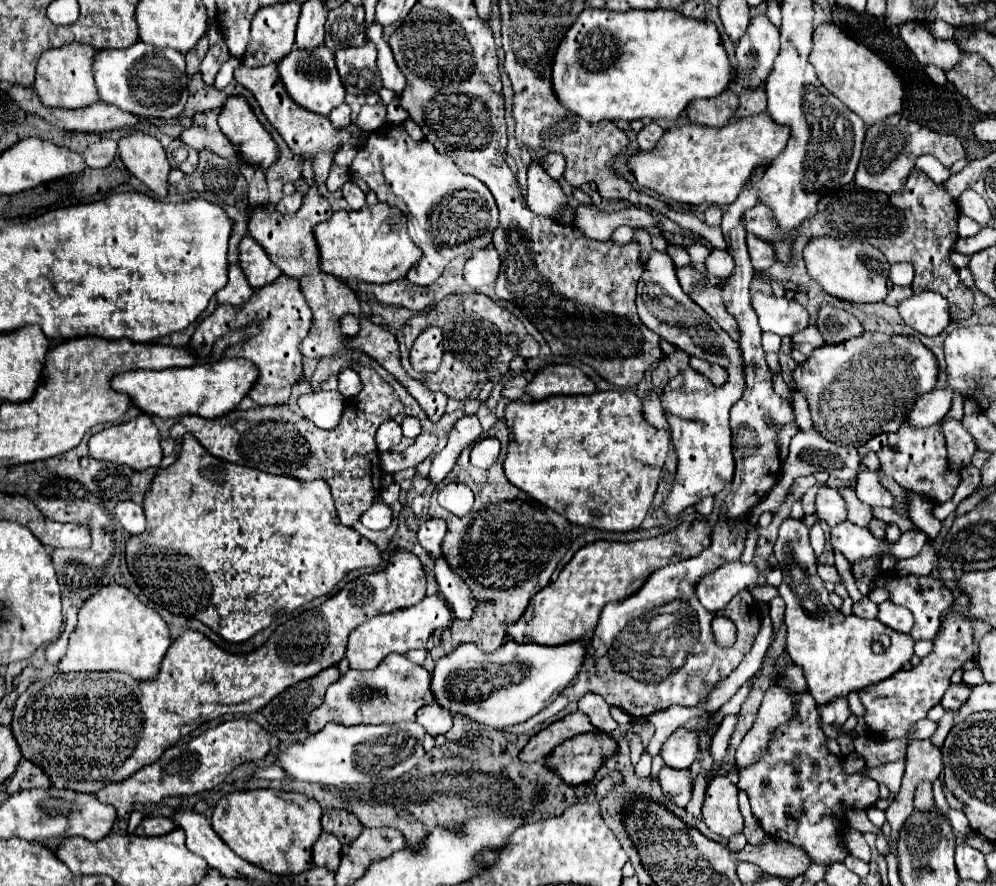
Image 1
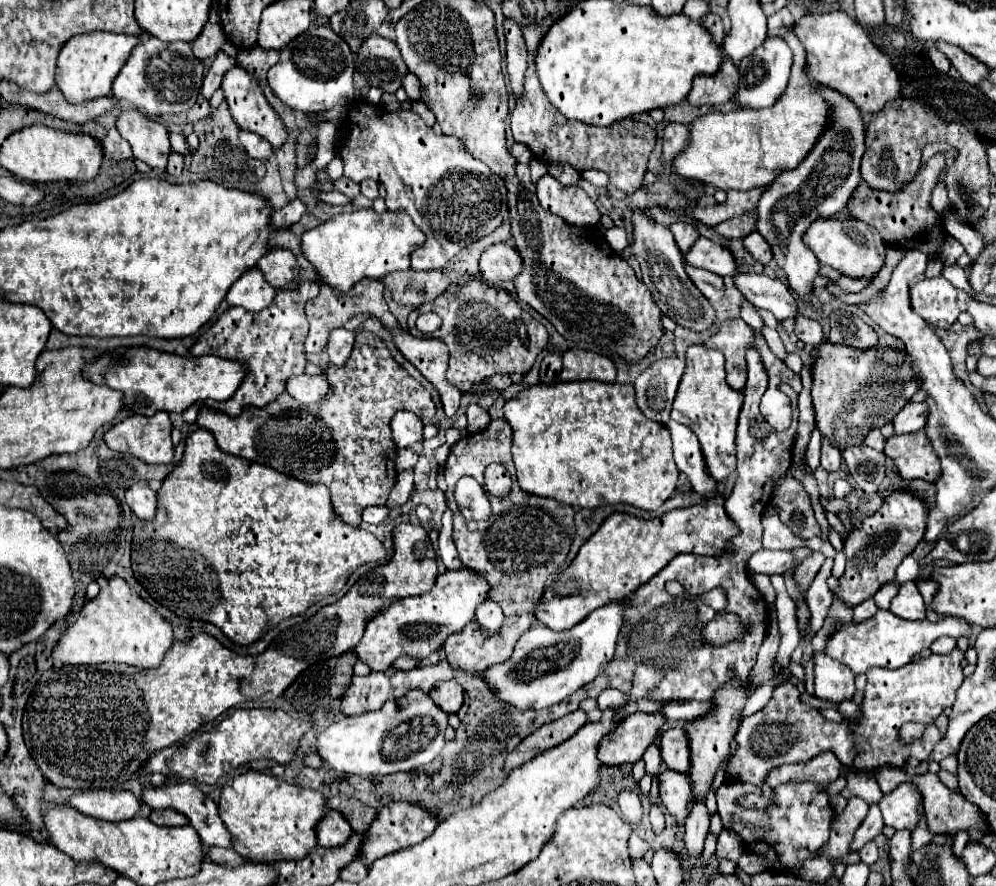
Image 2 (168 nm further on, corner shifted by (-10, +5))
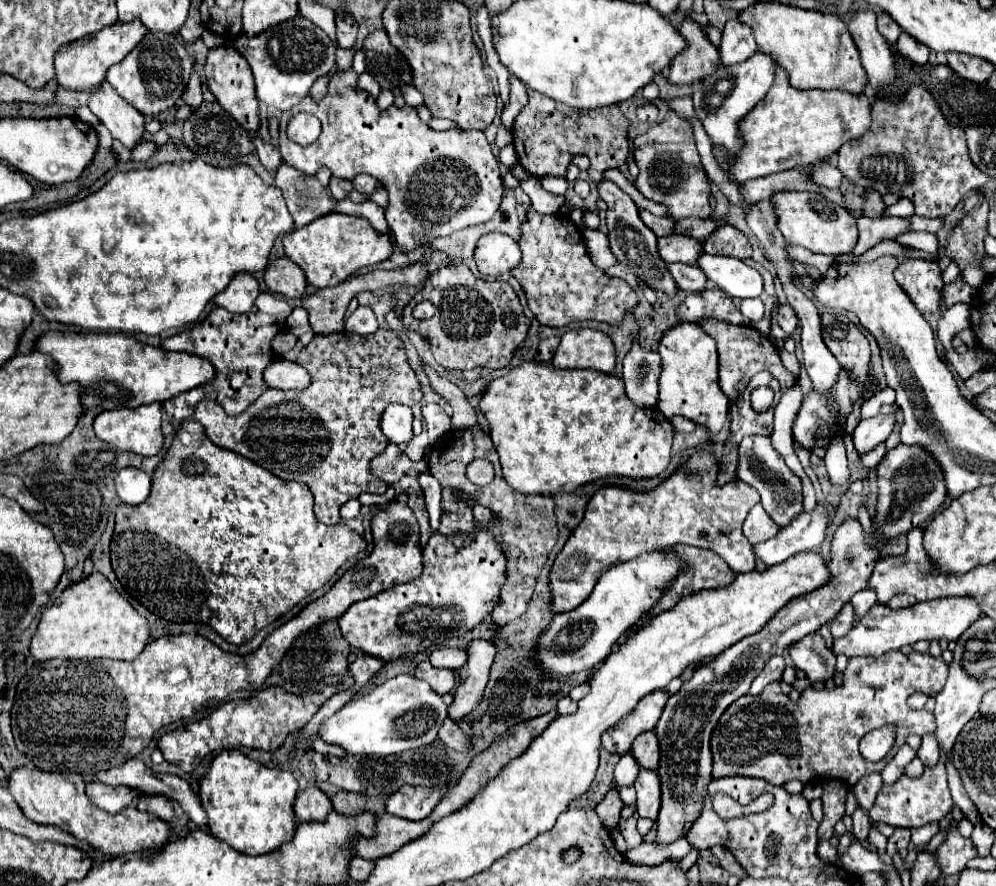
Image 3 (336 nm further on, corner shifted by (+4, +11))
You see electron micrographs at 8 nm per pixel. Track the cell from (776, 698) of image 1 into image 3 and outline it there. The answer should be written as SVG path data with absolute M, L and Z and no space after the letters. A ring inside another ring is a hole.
M892 651L884 653L884 657L848 659L840 685L832 689L808 687L794 703L782 693L780 683L774 681L758 695L736 699L722 713L710 741L714 759L712 777L756 777L772 785L784 785L792 779L804 785L814 779L840 779L852 787L860 777L882 771L906 743L908 735L916 733L922 737L935 731L933 713L911 709L906 699L914 691L938 693L946 677L948 665L942 657L934 659L930 653L912 651L904 655L902 651ZM884 725L896 725L896 743L882 761L870 763L860 755L858 743L868 731Z

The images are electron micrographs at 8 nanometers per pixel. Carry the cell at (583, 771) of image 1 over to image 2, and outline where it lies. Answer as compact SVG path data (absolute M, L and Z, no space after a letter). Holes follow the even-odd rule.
M634 713L618 723L612 735L606 735L598 745L598 759L602 765L622 765L636 763L652 739L658 735L658 729L664 725L664 717L660 713Z

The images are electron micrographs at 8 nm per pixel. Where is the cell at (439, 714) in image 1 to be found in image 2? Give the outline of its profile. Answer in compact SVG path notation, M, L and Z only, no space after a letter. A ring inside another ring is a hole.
M454 679L442 681L430 691L430 699L434 699L434 703L438 703L438 707L442 707L442 711L446 711L448 715L456 715L462 707L464 691Z

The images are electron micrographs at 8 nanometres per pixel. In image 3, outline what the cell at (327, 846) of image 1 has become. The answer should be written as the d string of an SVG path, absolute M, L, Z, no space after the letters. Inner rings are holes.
M306 787L298 791L294 813L300 823L324 821L330 809L332 809L332 803L328 801L328 797L324 797L324 791L320 791L318 787Z

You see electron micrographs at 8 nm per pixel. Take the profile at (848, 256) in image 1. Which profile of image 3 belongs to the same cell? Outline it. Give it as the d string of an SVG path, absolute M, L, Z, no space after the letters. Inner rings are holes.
M774 191L772 203L778 215L778 229L784 239L794 245L802 245L814 253L838 255L850 253L858 239L856 217L850 215L844 207L828 201L820 193L802 193L802 191Z

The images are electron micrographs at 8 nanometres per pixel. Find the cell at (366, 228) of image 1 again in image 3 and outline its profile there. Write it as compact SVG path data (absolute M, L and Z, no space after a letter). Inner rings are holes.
M344 213L324 215L300 229L294 229L290 235L284 235L282 241L286 257L306 273L308 283L316 289L334 287L356 271L376 265L392 255L392 239L388 235L372 229L366 219Z

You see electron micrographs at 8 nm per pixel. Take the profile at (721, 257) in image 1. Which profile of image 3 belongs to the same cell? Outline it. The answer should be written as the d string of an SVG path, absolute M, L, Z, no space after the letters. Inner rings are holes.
M672 233L668 237L658 237L658 253L666 263L694 263L702 253L702 241Z

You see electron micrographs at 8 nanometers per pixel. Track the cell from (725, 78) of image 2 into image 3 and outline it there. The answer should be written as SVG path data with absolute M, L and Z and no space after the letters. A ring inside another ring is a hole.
M686 17L680 23L678 33L686 39L686 49L680 51L672 59L672 63L668 67L670 69L668 81L678 83L678 85L680 83L692 85L692 83L702 81L706 75L710 75L718 69L720 53L706 37L702 25L690 17Z

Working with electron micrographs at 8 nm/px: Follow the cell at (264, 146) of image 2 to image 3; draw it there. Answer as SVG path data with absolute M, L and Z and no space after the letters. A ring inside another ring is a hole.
M254 137L252 141L254 141L254 145L256 145L256 151L258 151L258 157L260 157L260 163L264 165L264 169L266 169L266 171L276 173L274 169L282 165L280 151L278 151L274 145L264 143L264 141L262 141L262 139L258 139L258 137Z

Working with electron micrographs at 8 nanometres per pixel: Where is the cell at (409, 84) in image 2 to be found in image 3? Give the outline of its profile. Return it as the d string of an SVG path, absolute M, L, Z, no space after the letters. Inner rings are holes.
M404 85L404 87L402 87L402 95L404 95L404 99L406 99L406 103L408 103L410 107L424 105L424 97L422 97L422 93L420 93L418 89L410 87L410 85Z

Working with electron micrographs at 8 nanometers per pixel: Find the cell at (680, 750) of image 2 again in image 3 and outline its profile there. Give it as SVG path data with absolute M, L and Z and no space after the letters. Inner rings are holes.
M646 731L632 743L632 755L642 769L656 769L660 761L660 747L654 731Z

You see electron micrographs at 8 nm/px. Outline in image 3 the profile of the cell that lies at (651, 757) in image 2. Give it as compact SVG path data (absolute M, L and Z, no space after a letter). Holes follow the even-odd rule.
M626 753L626 755L618 761L618 765L616 765L616 769L614 769L614 783L612 783L612 785L614 785L616 789L622 789L622 787L632 785L634 779L638 777L638 771L640 771L640 767L638 767L636 761L632 759L632 755Z

